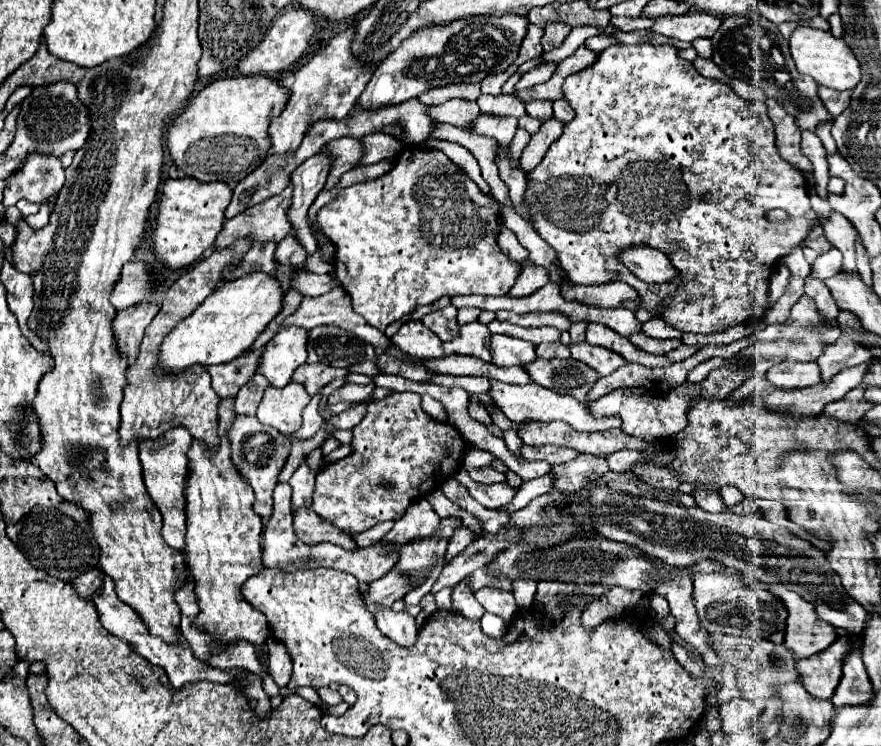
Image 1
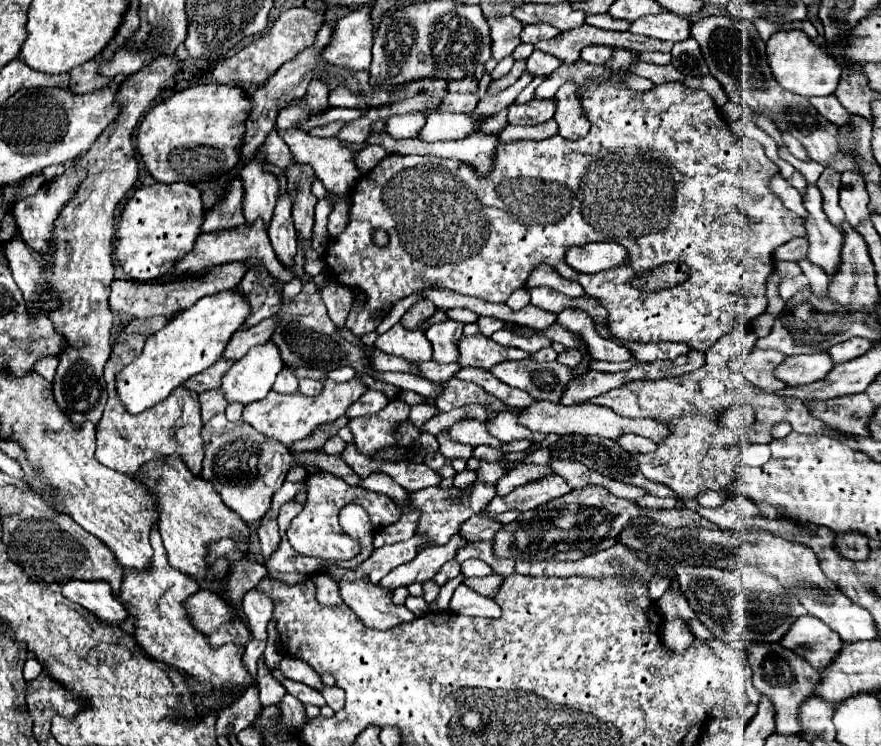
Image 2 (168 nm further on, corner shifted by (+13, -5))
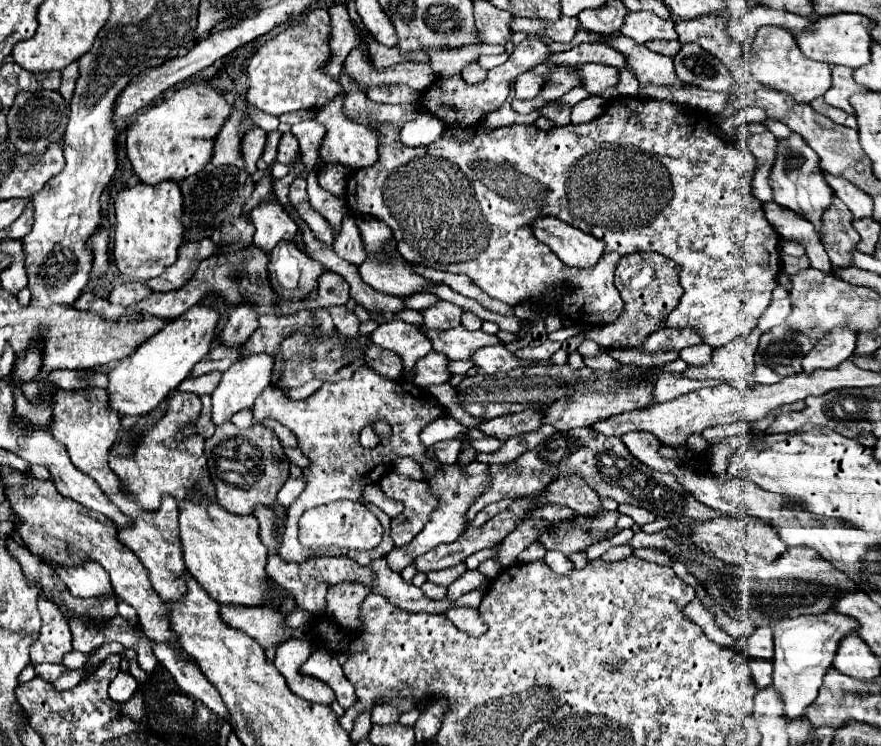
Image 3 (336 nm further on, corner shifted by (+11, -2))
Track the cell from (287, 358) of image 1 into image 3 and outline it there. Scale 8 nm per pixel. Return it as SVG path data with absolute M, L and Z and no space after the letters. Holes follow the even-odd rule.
M257 353L257 355L247 355L241 361L235 361L221 377L219 387L213 391L213 413L211 419L215 425L221 425L229 421L237 411L241 409L251 409L255 399L263 393L263 389L271 383L271 373L273 373L273 357L267 353Z

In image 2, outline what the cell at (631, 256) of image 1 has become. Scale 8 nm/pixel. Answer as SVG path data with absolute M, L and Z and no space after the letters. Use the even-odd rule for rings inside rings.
M591 242L581 248L571 248L565 260L579 272L595 274L623 266L627 262L627 250L623 250L617 242Z

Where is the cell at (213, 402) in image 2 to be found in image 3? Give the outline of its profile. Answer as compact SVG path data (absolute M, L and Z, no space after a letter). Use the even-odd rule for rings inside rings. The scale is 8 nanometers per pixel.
M203 395L201 403L203 403L203 407L201 407L199 419L197 419L195 425L185 427L185 435L201 435L203 439L209 439L215 433L215 425L211 421L211 397Z

